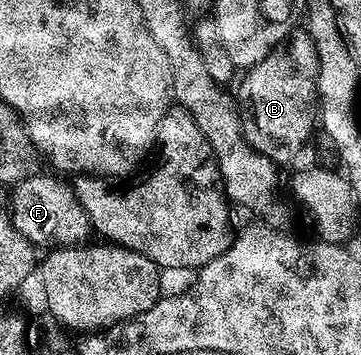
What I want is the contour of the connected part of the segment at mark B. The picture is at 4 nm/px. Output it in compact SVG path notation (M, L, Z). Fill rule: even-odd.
M298 29L284 44L273 49L264 61L258 62L245 74L247 77L240 91L240 97L244 101L242 131L253 151L266 156L276 165L283 165L282 163L290 162L305 147L318 123L318 71L318 50L315 48L314 39L307 30Z

